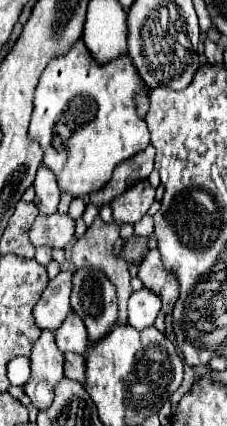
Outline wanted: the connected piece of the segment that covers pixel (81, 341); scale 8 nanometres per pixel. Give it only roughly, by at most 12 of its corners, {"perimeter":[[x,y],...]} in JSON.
{"perimeter":[[71,313],[55,331],[63,353],[87,351],[87,329]]}

